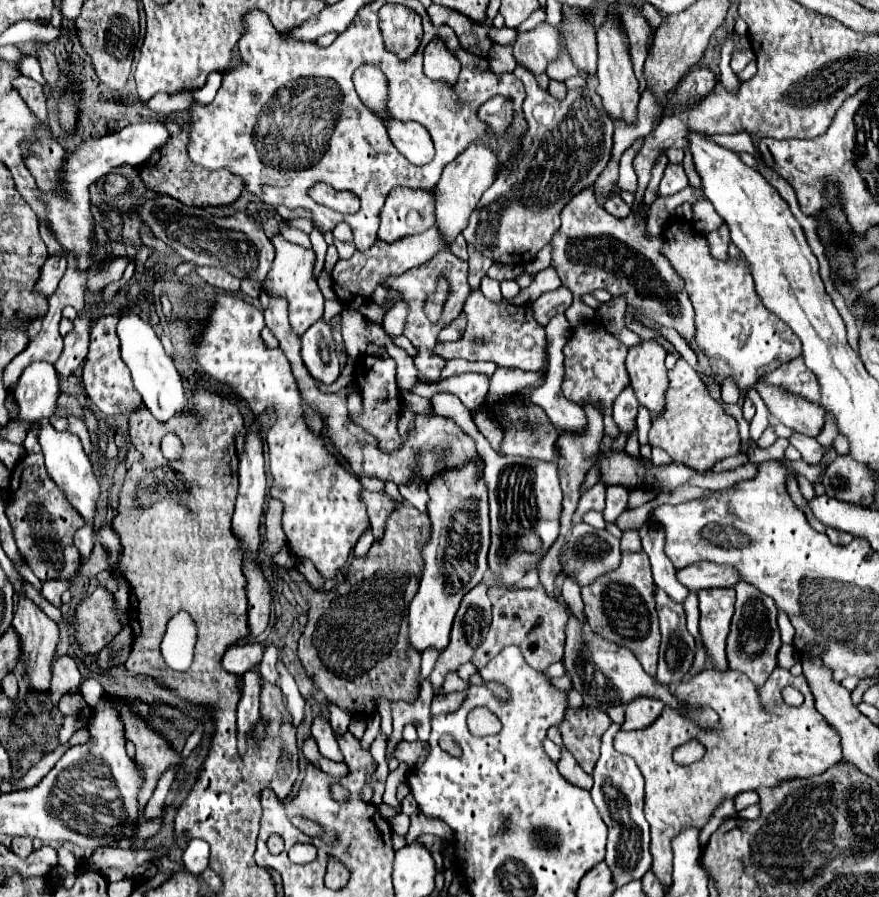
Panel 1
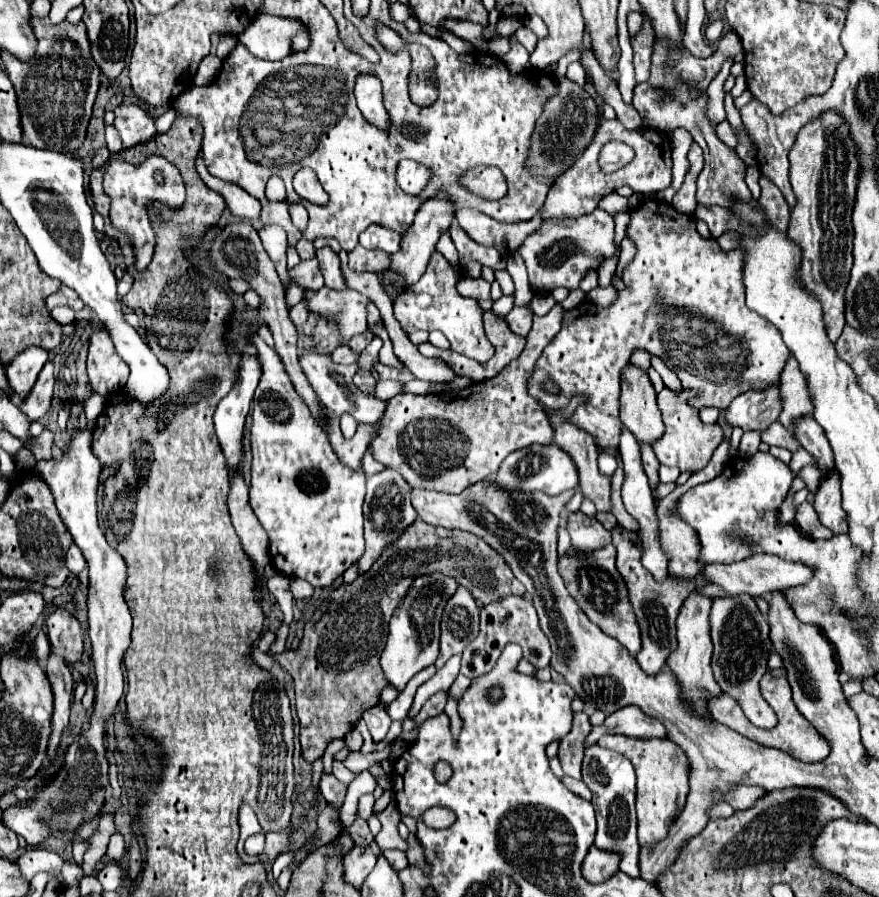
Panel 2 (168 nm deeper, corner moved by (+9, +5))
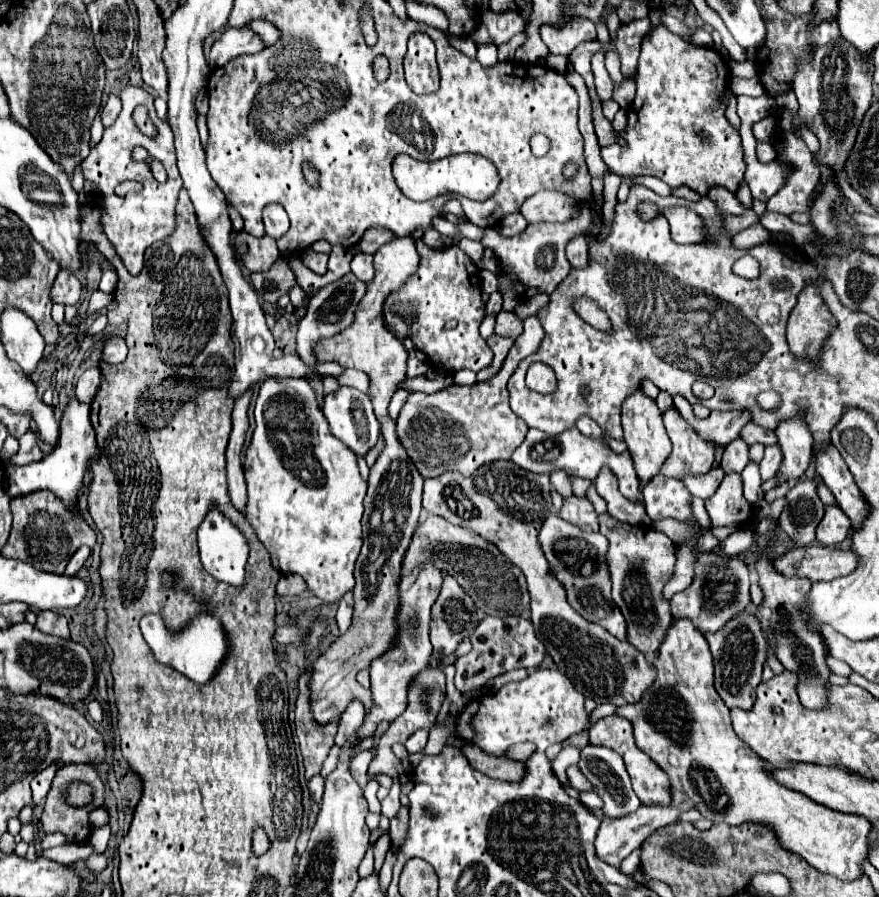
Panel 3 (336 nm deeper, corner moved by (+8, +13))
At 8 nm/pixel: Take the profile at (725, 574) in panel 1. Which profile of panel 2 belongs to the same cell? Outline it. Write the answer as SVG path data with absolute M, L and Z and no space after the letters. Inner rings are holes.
M755 554L755 556L749 556L741 562L707 564L703 568L707 582L717 582L729 596L737 596L737 594L761 596L761 594L767 594L773 590L789 590L789 588L807 584L813 578L813 572L815 570L803 562L789 562L779 556L771 556L771 554Z

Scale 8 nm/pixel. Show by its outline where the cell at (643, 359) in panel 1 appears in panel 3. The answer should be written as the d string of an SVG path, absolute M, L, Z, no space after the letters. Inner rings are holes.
M640 388L634 390L634 394L628 396L626 402L622 404L622 426L624 426L624 440L628 444L628 452L634 458L638 478L642 480L642 484L646 484L658 474L660 466L670 454L670 438L662 424L662 414L656 406L656 400L646 396Z

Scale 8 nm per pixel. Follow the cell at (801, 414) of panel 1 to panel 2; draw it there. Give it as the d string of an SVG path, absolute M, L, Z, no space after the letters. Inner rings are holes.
M803 418L797 422L797 440L799 444L813 456L815 466L823 472L837 472L835 460L833 460L833 450L829 446L829 440L825 438L825 432L813 418Z

